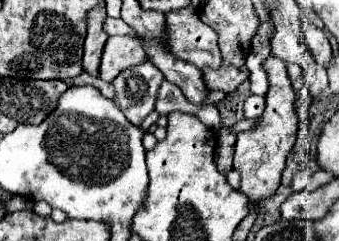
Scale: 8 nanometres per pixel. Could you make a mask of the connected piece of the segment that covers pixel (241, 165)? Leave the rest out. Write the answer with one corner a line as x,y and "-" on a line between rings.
269,54
263,62
263,70
269,78
269,92
267,92
267,106
265,112
259,116
257,124
251,130
237,134
235,144
235,160
233,168
241,174
241,192
249,196
249,200
263,200
271,196
281,180
281,172
285,168
285,160
295,144
297,138
297,110
295,110
295,90
291,86
291,78
287,74
287,62

